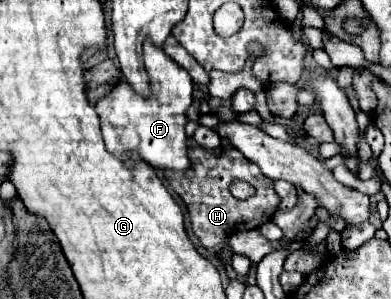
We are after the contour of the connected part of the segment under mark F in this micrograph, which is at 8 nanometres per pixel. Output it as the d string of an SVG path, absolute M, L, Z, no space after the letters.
M145 40L143 44L143 56L145 56L145 70L149 76L151 94L149 96L137 94L129 86L129 82L121 76L111 88L111 92L107 92L95 104L95 110L101 118L101 132L103 132L105 144L109 152L115 156L135 152L151 166L157 166L161 172L165 170L185 172L191 166L187 158L185 110L193 102L193 96L191 96L193 80L187 70L177 66L159 46L155 46L149 40Z

